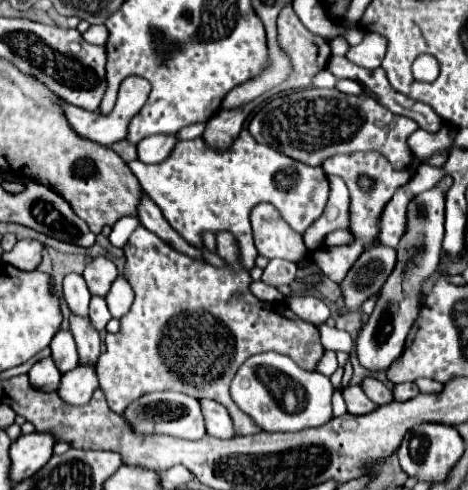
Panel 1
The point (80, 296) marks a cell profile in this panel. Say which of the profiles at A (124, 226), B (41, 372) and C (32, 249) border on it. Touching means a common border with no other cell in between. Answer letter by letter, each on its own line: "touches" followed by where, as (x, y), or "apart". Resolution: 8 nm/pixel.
A: apart
B: apart
C: apart

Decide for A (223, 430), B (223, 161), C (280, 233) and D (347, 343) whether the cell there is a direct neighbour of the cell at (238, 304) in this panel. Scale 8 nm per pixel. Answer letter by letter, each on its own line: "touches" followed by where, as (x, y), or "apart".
A: touches (224, 408)
B: touches (237, 248)
C: apart
D: touches (320, 340)

